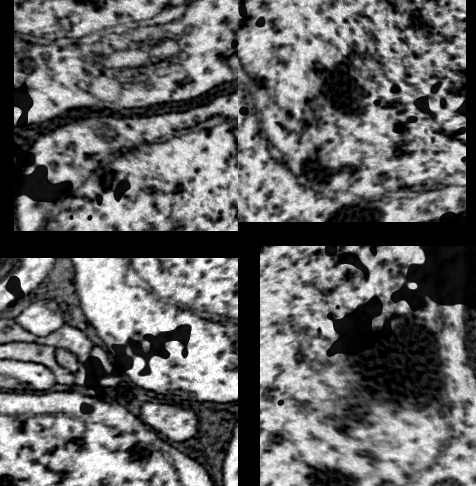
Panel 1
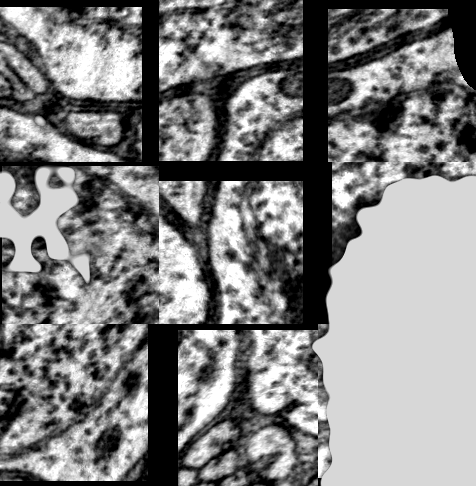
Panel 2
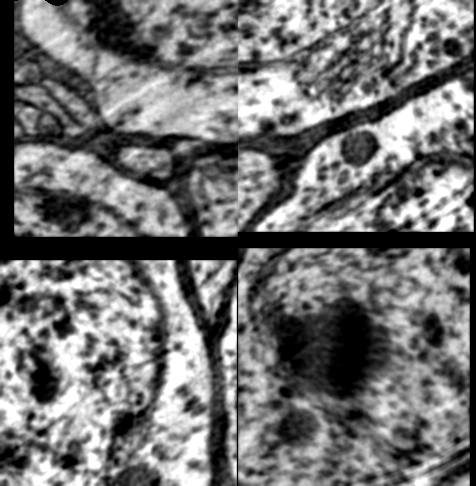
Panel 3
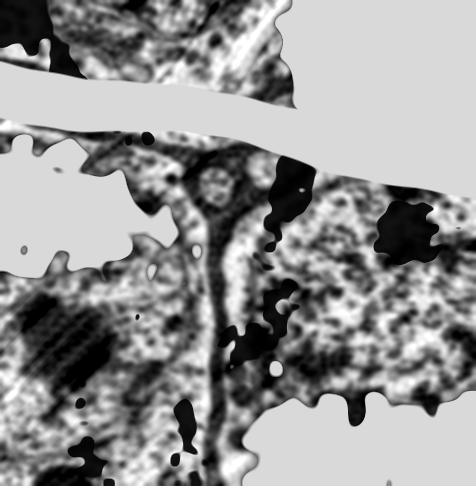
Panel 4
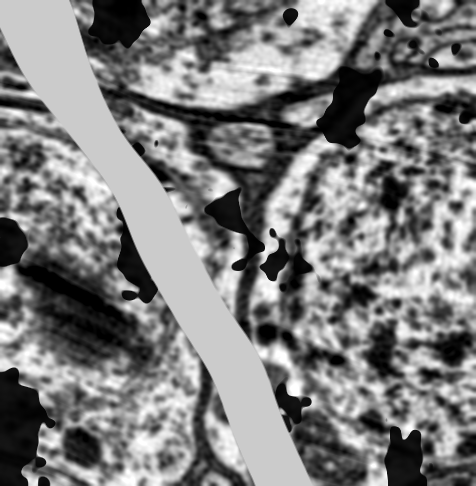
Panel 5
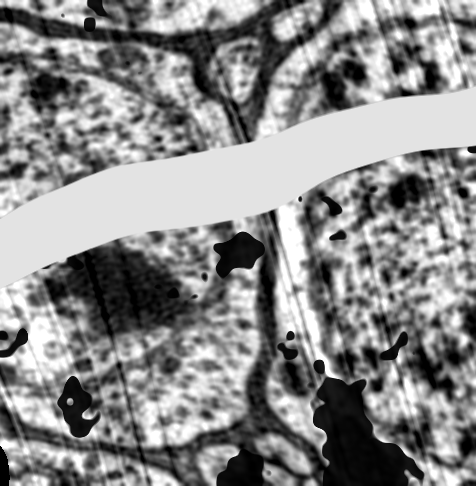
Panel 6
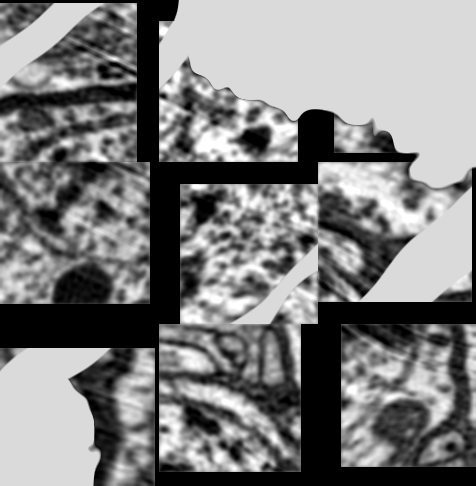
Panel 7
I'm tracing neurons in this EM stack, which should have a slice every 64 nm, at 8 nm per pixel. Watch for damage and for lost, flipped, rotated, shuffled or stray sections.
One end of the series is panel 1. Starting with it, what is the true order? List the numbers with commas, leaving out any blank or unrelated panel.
1, 7, 4, 5, 6, 2, 3

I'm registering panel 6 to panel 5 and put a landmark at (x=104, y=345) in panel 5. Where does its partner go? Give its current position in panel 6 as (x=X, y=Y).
(x=144, y=315)

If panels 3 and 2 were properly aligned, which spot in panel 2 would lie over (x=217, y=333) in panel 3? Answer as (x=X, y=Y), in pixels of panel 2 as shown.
(x=209, y=253)

